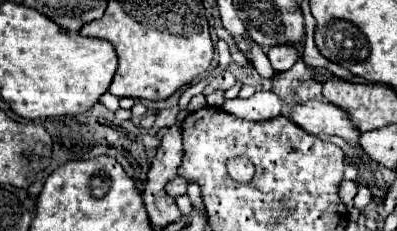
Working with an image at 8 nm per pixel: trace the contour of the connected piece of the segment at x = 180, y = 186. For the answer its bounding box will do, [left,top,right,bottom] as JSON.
[167,176,187,198]

